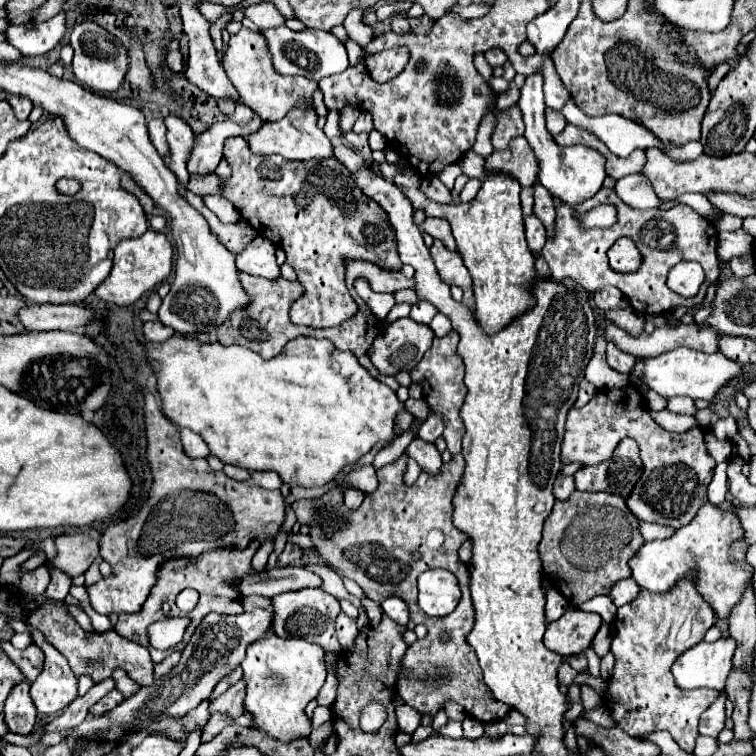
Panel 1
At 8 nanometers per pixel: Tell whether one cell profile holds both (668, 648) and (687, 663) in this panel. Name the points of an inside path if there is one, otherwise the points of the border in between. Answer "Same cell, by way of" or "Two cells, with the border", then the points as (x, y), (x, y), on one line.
Two cells, with the border (703, 641), (696, 644), (693, 648), (686, 650), (676, 660), (671, 669), (676, 679), (676, 684), (684, 690), (712, 689), (719, 691)

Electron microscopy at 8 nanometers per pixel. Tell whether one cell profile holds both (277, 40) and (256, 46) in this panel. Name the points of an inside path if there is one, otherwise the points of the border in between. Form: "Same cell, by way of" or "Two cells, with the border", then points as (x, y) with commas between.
Two cells, with the border (243, 27), (261, 32), (266, 37), (270, 54), (272, 54), (274, 68), (280, 74), (305, 76), (318, 82)

